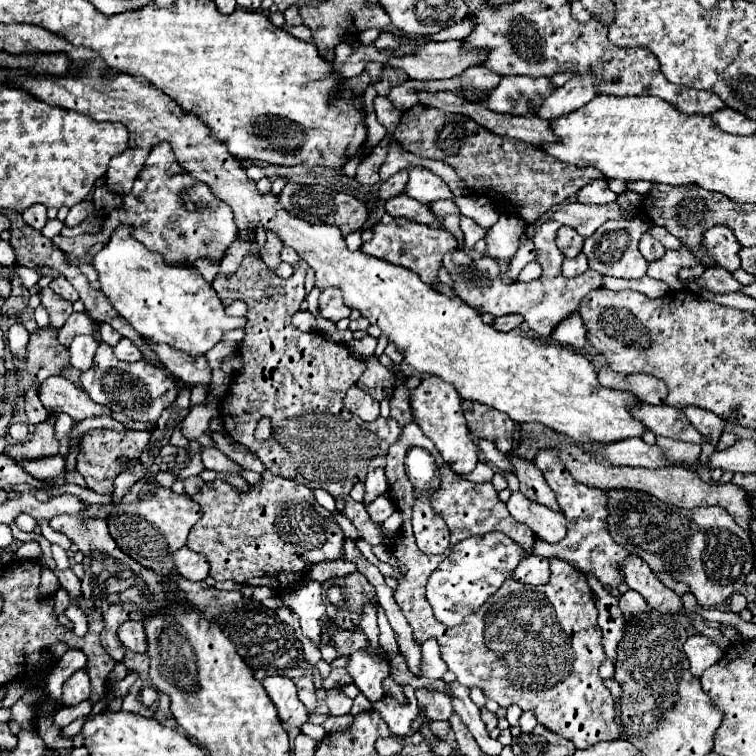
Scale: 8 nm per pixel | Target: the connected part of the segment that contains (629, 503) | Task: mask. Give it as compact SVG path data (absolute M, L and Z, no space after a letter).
M630 489L608 491L608 497L608 531L612 539L632 555L640 555L654 573L670 573L674 581L688 585L700 605L720 605L744 585L746 575L754 569L748 531L740 529L722 507L678 509Z

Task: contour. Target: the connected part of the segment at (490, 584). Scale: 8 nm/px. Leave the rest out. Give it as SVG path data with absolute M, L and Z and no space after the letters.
M500 531L468 537L456 543L450 555L430 575L426 585L426 599L434 609L434 617L448 627L460 625L468 615L472 615L472 611L478 611L482 607L488 595L498 591L500 585L514 575L514 569L524 557L526 551Z

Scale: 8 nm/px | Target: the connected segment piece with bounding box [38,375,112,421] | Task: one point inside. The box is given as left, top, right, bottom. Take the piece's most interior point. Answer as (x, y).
(57, 393)

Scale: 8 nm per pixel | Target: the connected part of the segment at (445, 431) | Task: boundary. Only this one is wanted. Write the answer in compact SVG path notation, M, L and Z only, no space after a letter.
M426 377L416 389L412 389L410 399L412 399L414 421L432 439L432 443L440 451L442 459L450 465L450 469L458 475L472 473L476 463L478 463L478 447L476 447L476 443L472 441L470 433L468 433L466 419L464 419L462 409L460 409L462 397L456 393L456 389L448 383L444 383L438 377Z

